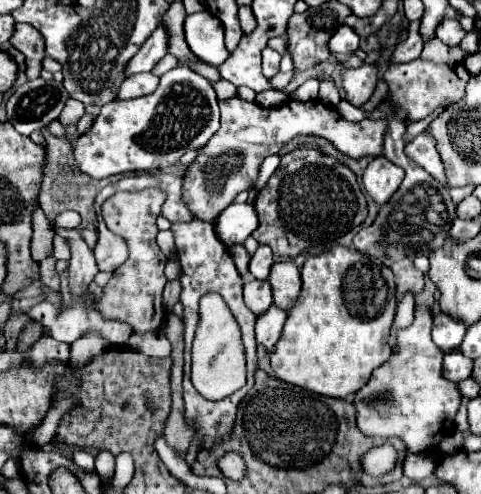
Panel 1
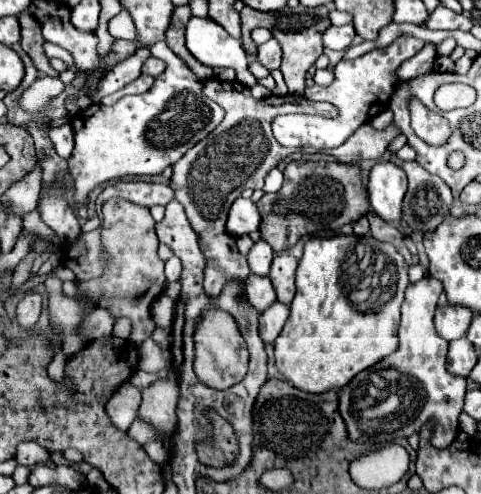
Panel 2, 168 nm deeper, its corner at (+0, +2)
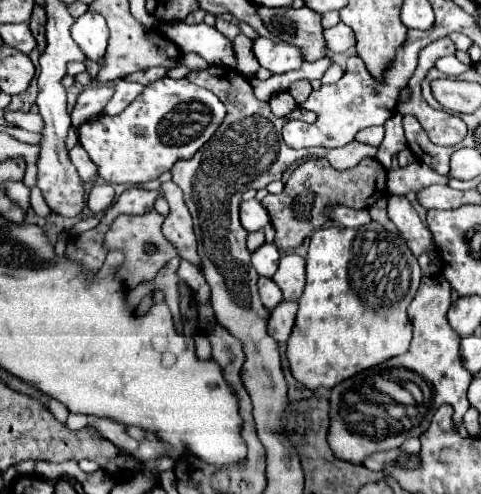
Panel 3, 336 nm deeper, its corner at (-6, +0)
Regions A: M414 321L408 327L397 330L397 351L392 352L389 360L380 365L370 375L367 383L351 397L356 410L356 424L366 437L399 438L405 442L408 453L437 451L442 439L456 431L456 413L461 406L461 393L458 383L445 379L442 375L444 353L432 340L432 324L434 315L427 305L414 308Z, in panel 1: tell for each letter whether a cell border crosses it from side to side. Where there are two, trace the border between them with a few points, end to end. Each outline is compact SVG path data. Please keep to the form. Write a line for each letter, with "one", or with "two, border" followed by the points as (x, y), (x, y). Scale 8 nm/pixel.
A: one

